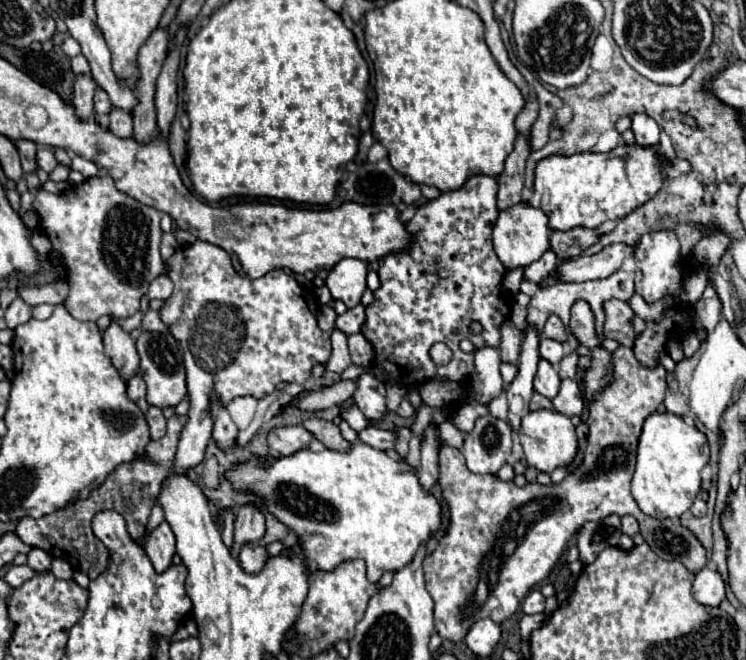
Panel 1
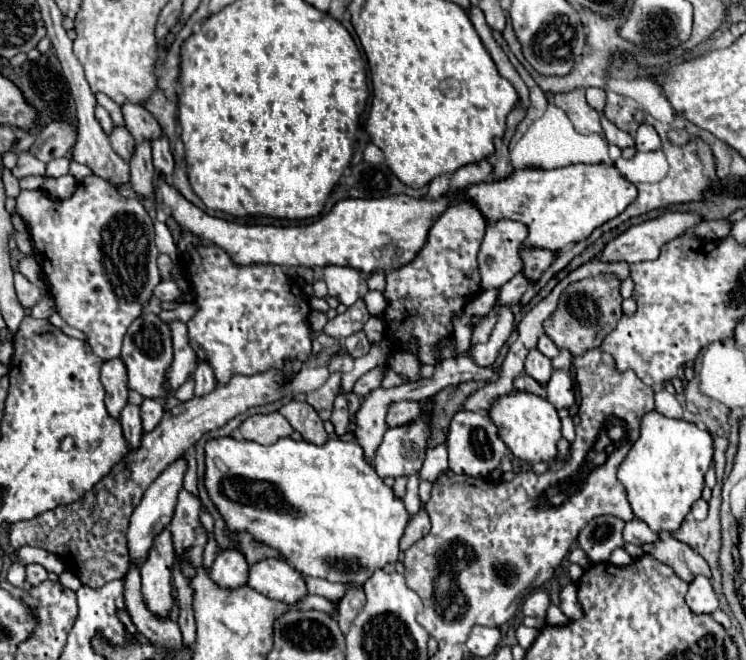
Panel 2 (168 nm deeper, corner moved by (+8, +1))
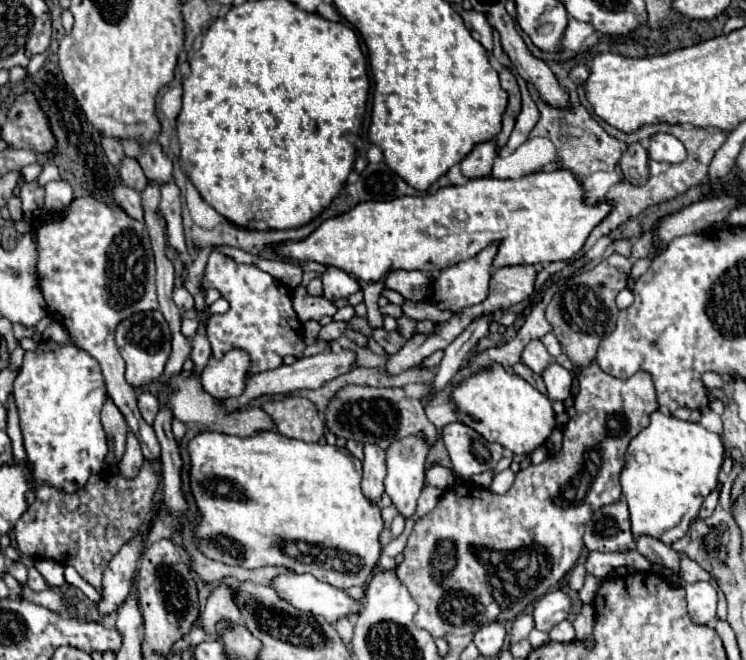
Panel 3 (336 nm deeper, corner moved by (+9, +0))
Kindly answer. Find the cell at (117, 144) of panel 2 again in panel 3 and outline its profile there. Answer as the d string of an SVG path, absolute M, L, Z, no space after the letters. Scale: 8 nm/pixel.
M125 158L123 160L119 176L121 176L125 186L129 186L129 188L133 188L137 192L141 192L141 188L145 188L145 184L147 184L147 178L145 178L139 162L133 160L133 158Z

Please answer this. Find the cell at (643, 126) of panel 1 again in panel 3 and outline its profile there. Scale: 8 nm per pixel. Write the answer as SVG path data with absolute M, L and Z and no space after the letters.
M655 134L651 138L649 146L649 158L657 162L669 162L669 164L679 164L685 160L687 152L685 146L671 134Z

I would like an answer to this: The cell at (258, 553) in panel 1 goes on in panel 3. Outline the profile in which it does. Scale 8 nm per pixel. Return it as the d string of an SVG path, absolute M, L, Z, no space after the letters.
M283 574L271 586L295 608L321 614L329 624L337 624L345 616L355 616L359 610L355 598L347 596L341 588L319 582L311 574Z

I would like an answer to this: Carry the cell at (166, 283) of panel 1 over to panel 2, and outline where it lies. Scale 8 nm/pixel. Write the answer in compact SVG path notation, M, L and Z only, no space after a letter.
M160 281L154 287L154 297L158 297L160 301L174 301L178 295L180 295L180 291L174 281Z

